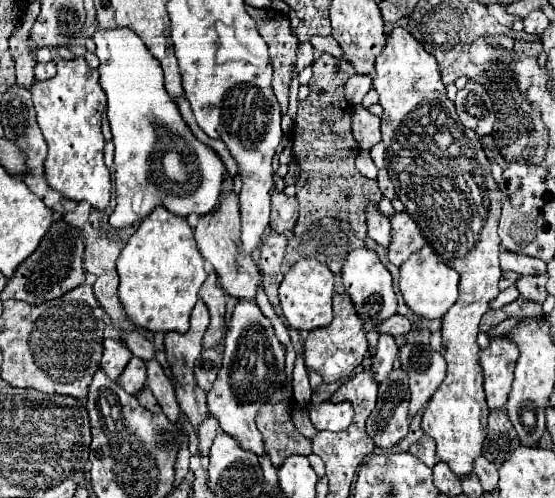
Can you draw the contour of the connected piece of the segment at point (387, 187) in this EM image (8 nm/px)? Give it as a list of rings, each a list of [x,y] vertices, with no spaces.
[[[379,169],[377,183],[379,183],[379,187],[381,187],[381,193],[383,193],[385,197],[389,197],[389,199],[393,199],[393,197],[395,197],[393,183],[391,183],[391,179],[389,179],[389,175],[387,175],[387,171],[385,171],[385,169]]]

